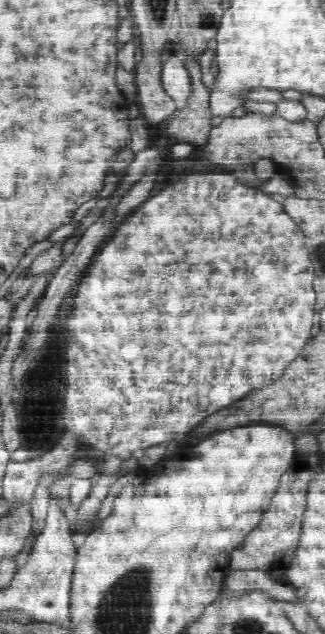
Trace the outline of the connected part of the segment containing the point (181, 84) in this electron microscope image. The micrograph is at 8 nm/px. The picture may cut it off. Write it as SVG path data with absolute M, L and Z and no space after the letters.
M175 52L162 63L160 81L163 89L176 100L179 107L189 95L189 74L183 65L183 59Z

